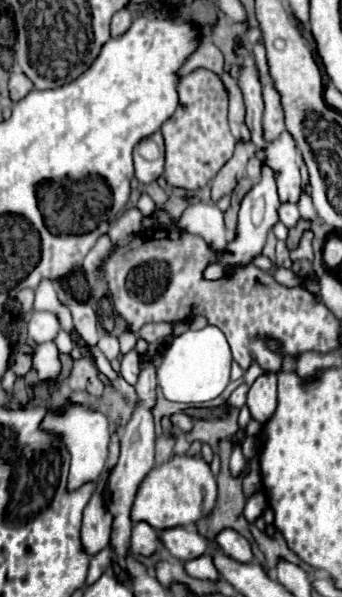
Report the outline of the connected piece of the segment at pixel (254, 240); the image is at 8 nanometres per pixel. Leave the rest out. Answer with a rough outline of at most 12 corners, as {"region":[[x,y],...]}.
{"region":[[264,164],[242,200],[234,238],[204,278],[249,264],[278,222],[276,180]]}

